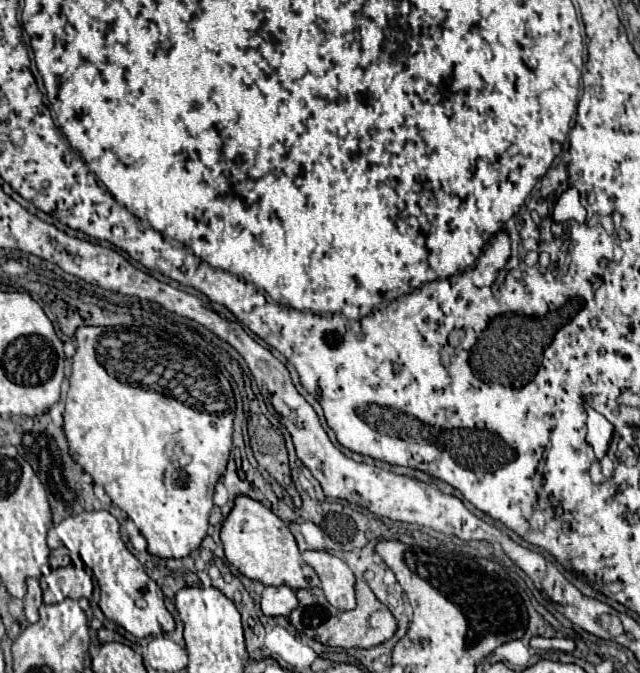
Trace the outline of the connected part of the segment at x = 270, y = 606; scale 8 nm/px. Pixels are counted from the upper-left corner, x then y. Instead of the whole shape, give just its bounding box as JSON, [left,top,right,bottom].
[261,586,297,616]

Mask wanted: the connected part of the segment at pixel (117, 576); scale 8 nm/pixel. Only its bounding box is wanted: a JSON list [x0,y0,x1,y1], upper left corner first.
[47,510,175,638]

